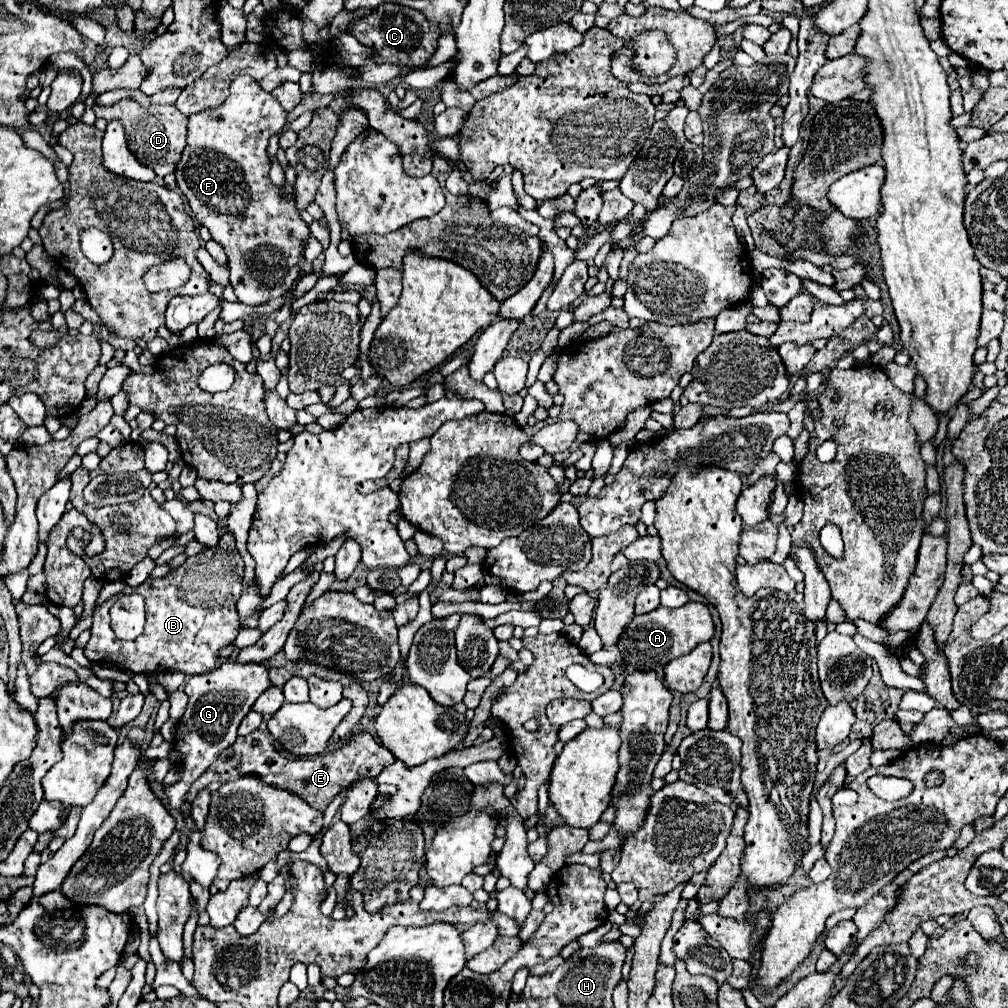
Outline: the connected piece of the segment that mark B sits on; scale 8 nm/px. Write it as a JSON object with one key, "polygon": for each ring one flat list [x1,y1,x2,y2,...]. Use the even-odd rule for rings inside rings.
{"polygon":[[224,534,214,548,190,556,182,566,174,568,162,578,146,578,140,586,126,586,120,594,108,598,94,610,94,624,90,642,84,654,92,662,118,664,136,674,158,674,180,670,186,676,206,674,216,668,218,652,230,646,240,630,236,600,242,592,244,562,236,550,232,534],[122,594,142,594,146,600,146,626,134,640,118,640,110,628,108,610]]}

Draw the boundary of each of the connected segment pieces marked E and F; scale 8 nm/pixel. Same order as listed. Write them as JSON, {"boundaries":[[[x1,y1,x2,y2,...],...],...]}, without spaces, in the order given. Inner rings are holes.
{"boundaries":[[[254,730,248,736,238,736,238,740,226,748,226,752,220,752,218,760,192,784,188,796,186,796,186,806,184,812,190,810,192,800,196,798,196,794,206,788,210,782,220,780,220,782,228,782,230,780,230,770,236,770,236,776,244,776,244,774,258,774,264,782,270,782,274,786,286,788,294,794,298,794,302,800,306,800,312,808,316,808,318,812,324,812,326,806,332,802,332,798,346,786,350,786,358,774,360,776,376,776,380,774,386,766,394,764,394,756,392,752,382,746,372,734,368,732,358,732,350,738,348,744,344,744,338,750,332,752,324,752,318,754,314,758,298,758,298,760,288,760,282,754,276,752,276,748,272,746,268,734,264,734,262,730]],[[236,76,236,80,230,84,230,96,218,108,208,108,206,112,198,112,188,118,188,144,176,168,176,182,182,194,188,198,194,218,210,230,212,240,222,244,228,254,230,284,238,300,252,306,260,306,272,298,288,294,290,288,294,288,304,276,300,262,304,260,310,228,298,216,294,200,290,198,294,194,294,186,286,182,284,190,280,190,268,176,268,140,282,132,286,114,288,112,282,110,278,100,264,92,252,76]]]}

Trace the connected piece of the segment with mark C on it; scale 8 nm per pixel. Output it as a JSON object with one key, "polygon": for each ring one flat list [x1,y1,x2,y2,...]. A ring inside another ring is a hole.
{"polygon":[[382,4,372,10,370,16,352,24,350,34,356,36,364,46,370,46,376,52,374,62,402,62,408,68,420,68,430,62,436,52,440,28,430,24,426,16,418,10,410,10,398,4]]}

